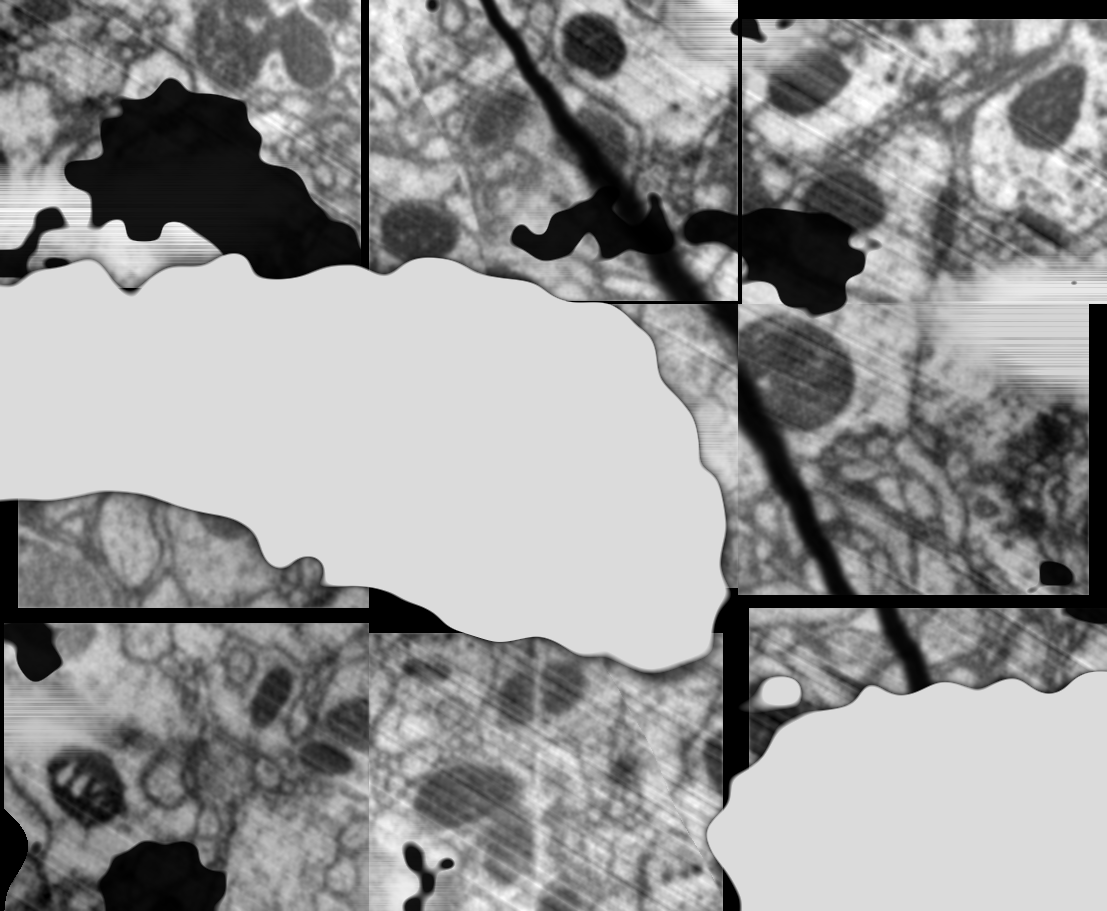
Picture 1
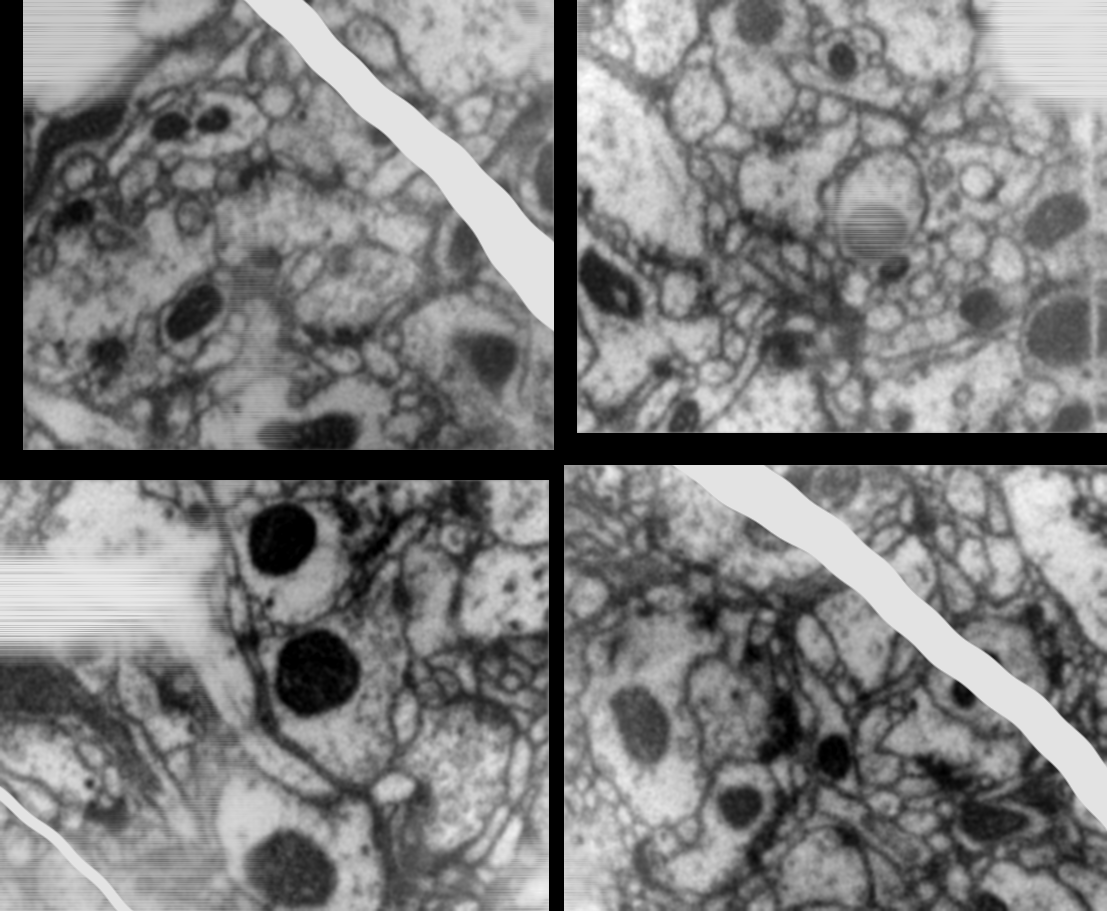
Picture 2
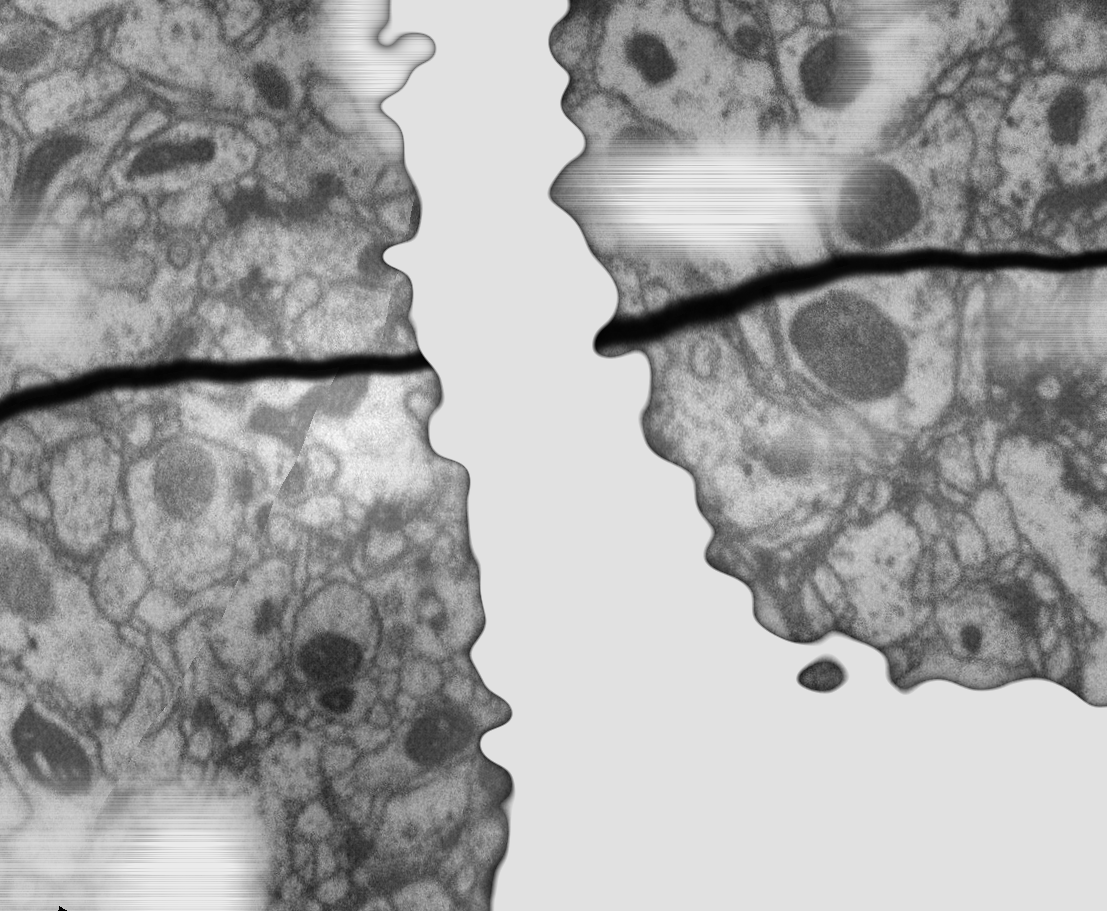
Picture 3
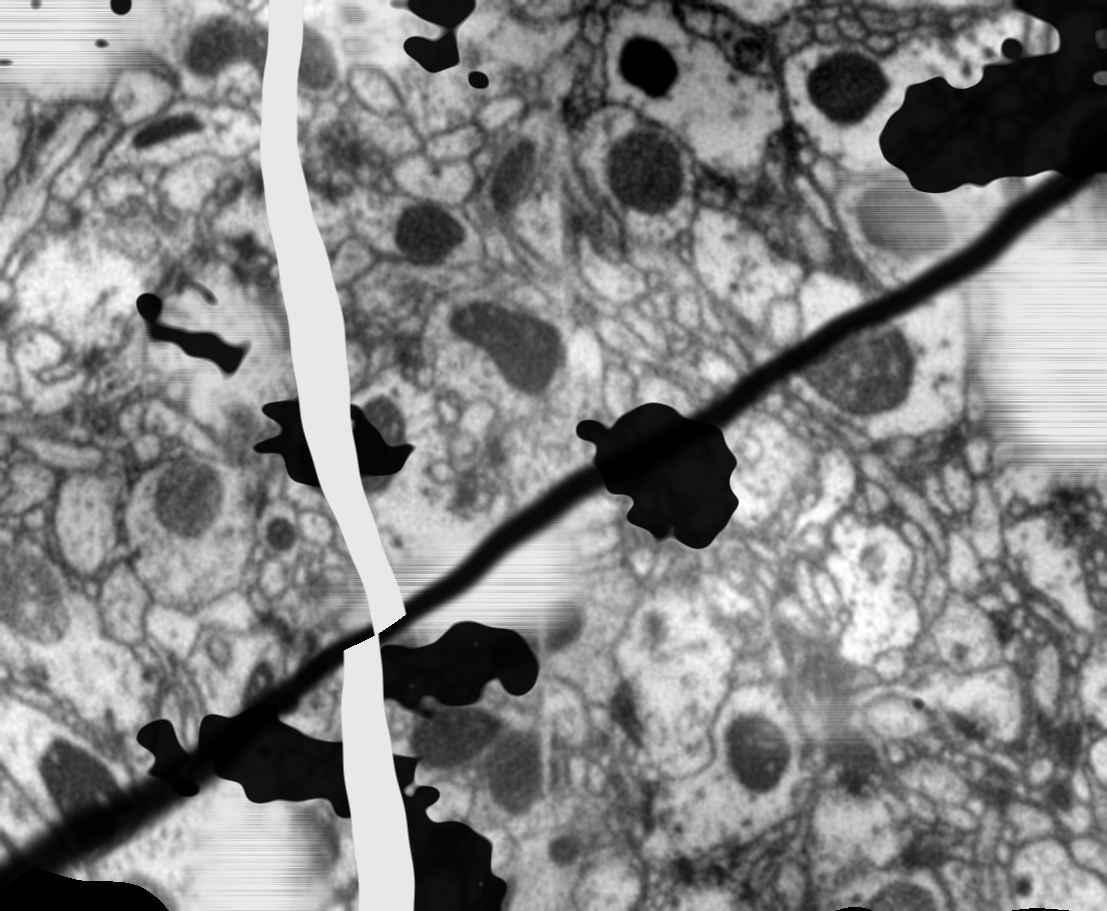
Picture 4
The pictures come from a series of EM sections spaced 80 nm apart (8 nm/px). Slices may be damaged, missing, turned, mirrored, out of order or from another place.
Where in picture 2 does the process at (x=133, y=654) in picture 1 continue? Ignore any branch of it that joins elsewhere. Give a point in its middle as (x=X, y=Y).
(x=697, y=104)

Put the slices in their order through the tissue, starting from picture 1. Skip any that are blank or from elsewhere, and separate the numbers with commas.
1, 4, 3, 2

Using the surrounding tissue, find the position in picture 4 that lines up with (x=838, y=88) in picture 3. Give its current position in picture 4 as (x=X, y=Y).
(x=849, y=106)

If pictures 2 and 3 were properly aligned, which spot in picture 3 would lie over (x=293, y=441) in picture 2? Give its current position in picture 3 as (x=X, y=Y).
(x=277, y=425)

